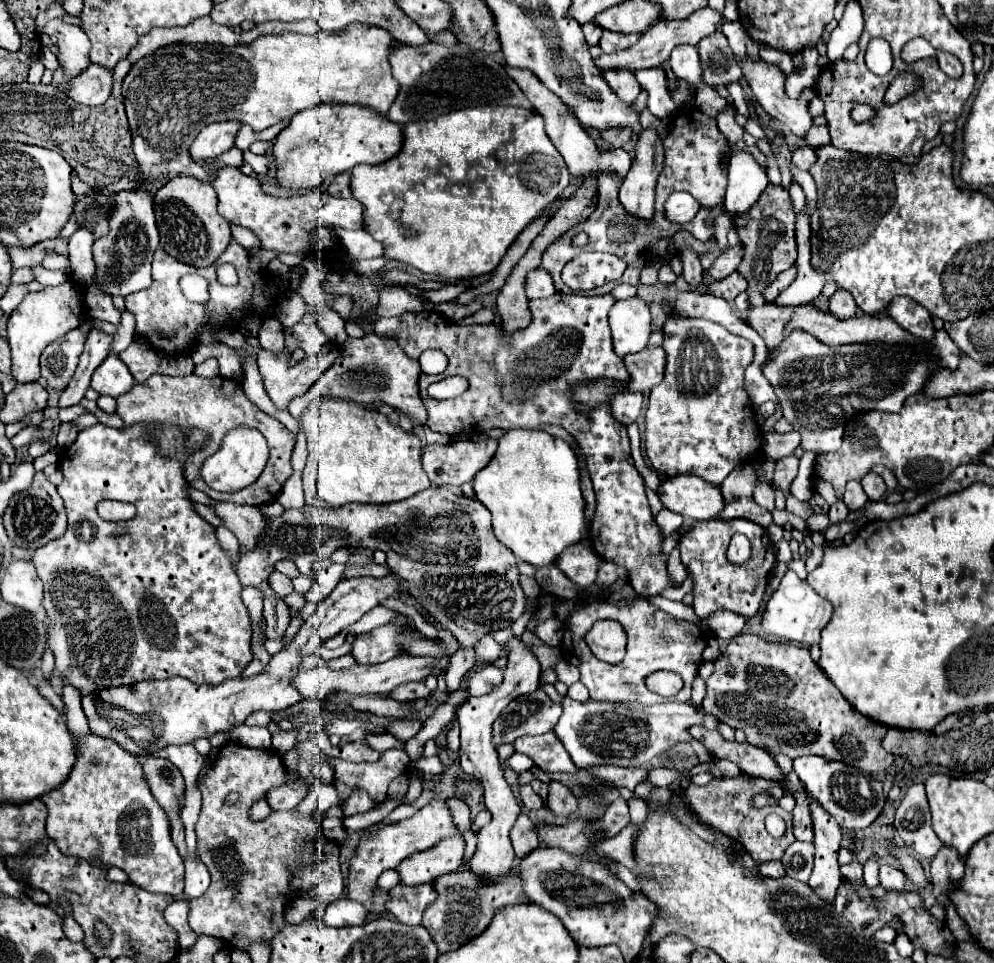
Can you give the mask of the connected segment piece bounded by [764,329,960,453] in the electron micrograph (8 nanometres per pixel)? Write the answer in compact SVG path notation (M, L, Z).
M794 329L786 341L774 349L770 363L764 367L766 379L772 383L782 409L784 417L794 425L794 429L802 435L802 447L804 451L838 451L842 445L844 435L828 435L830 429L834 429L838 423L844 423L848 415L862 415L866 411L890 411L898 413L904 405L904 401L910 395L916 395L924 389L932 373L938 369L938 363L942 367L948 367L950 371L958 369L960 363L960 349L956 343L948 337L944 329L936 331L932 339L920 341L918 345L884 345L884 343L854 343L854 345L826 345L818 341L814 335Z

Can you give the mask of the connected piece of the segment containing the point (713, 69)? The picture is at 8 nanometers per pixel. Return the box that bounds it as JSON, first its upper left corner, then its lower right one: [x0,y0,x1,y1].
[700,33,742,85]

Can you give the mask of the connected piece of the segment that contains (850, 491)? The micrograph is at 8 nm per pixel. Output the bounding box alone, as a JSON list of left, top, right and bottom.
[842,481,868,511]

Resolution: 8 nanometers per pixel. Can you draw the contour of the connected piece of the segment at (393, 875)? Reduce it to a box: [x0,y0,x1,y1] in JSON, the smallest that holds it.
[378,869,400,891]

